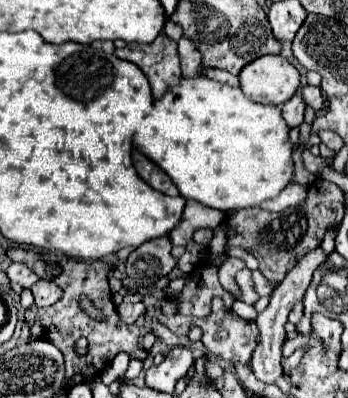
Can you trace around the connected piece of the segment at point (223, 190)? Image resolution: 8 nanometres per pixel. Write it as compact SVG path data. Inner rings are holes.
M207 78L181 80L173 94L155 100L153 110L133 134L133 144L171 176L183 198L197 200L221 212L259 206L261 202L279 196L279 192L289 186L295 176L289 126L281 116L281 108L253 102L245 98L239 88L231 88Z

